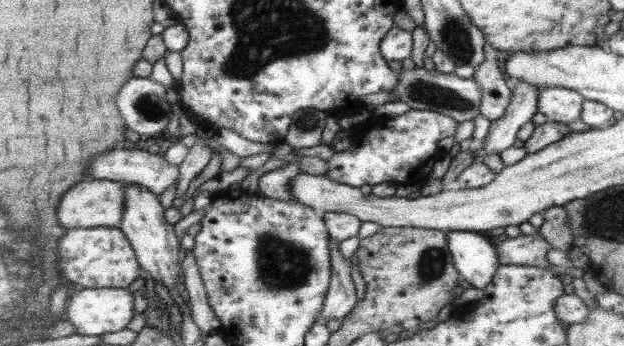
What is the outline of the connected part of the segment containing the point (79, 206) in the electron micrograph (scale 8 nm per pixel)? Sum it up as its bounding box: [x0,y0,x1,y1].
[58,178,124,230]

